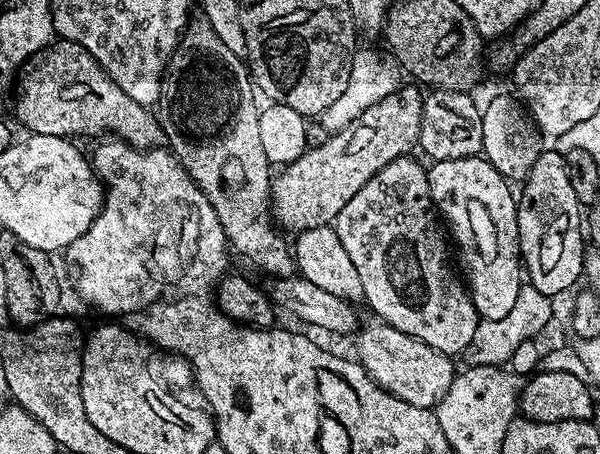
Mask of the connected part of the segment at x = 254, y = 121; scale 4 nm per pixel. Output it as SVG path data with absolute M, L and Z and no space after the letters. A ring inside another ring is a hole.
M200 20L197 26L196 23L189 25L184 31L168 67L164 69L160 102L169 118L168 122L166 118L162 134L165 139L168 137L167 145L175 154L176 161L182 163L185 172L199 184L202 193L210 200L226 232L229 247L237 250L246 261L253 262L262 273L272 274L273 279L290 278L294 274L294 250L289 239L287 242L283 238L283 233L276 234L278 226L270 209L274 174L258 132L260 110L255 97L254 83L245 59L230 52L208 24Z

